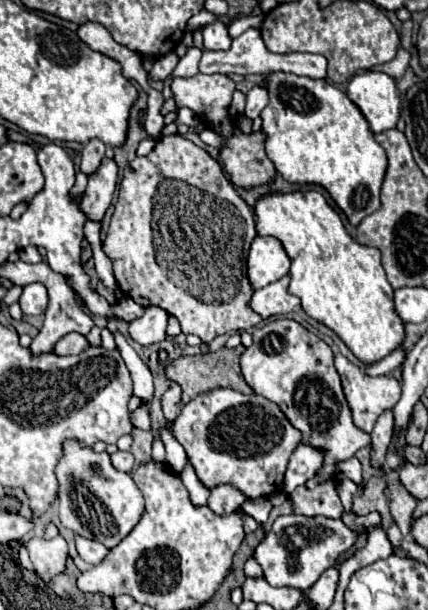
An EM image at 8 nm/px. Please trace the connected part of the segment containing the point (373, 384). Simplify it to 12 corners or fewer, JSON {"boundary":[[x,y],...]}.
{"boundary":[[340,353],[336,369],[354,425],[372,433],[400,381],[368,377]]}

